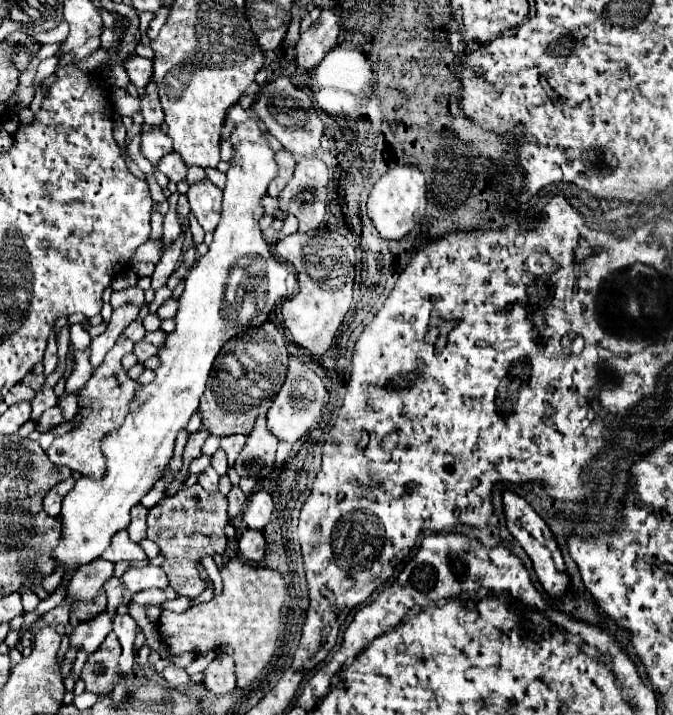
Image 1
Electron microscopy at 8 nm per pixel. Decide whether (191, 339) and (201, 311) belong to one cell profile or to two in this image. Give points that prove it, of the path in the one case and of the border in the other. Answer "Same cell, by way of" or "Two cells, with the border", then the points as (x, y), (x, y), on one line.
Same cell, by way of (198, 325)

